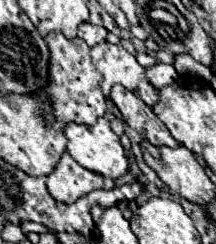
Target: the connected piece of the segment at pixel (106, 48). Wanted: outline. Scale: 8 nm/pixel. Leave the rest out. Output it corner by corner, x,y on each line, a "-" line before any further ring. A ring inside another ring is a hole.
108,41
94,45
92,63
104,77
102,93
106,99
110,97
112,85
120,83
150,107
158,101
158,91
146,79
146,69
122,45
112,45

